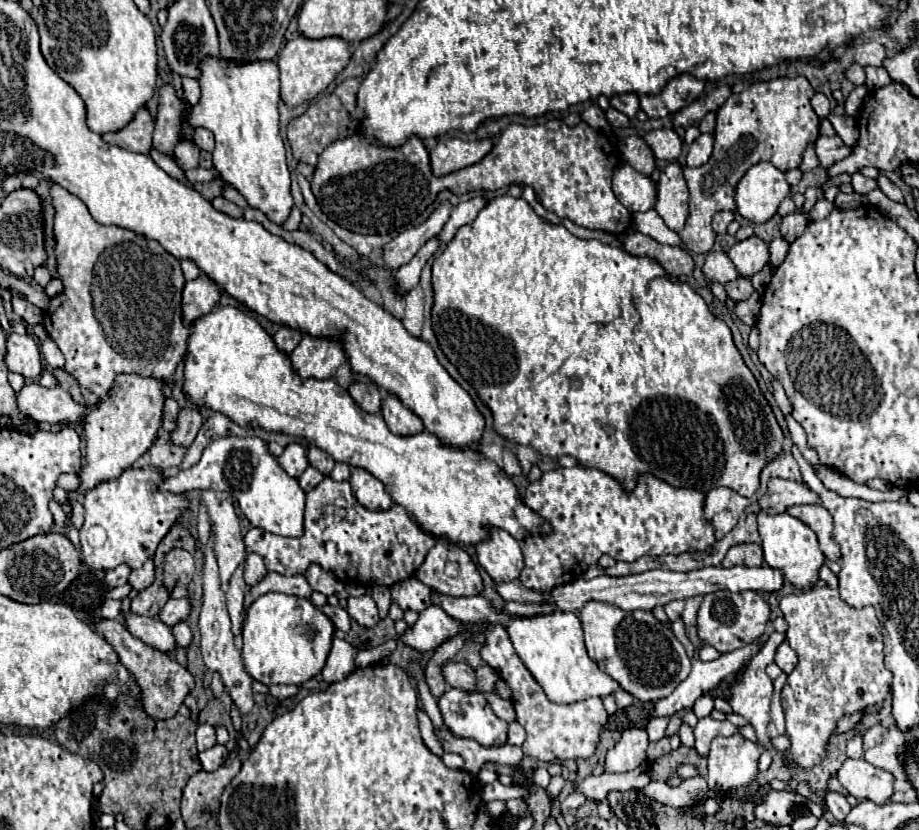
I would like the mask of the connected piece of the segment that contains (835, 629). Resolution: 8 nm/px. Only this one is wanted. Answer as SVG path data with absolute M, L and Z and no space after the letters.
M824 585L812 587L800 595L782 597L780 609L788 623L786 641L798 655L798 665L788 675L786 685L780 693L786 713L786 737L790 739L786 759L796 769L812 769L828 755L828 739L834 735L838 719L866 711L868 707L874 707L888 697L892 685L892 671L884 667L882 625L874 613L874 607L854 609L840 599L838 589Z

